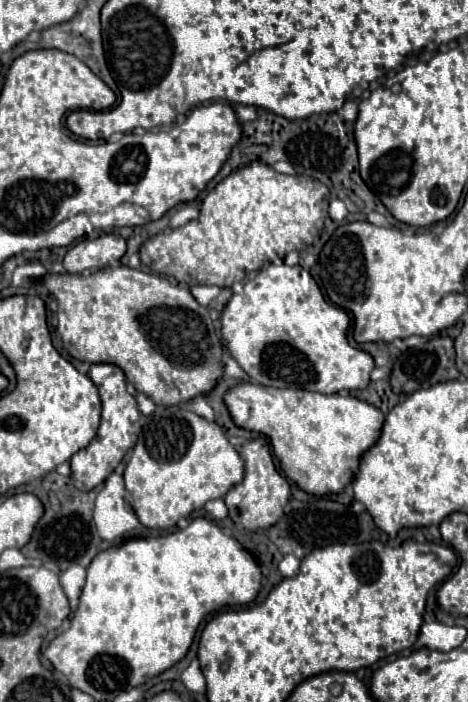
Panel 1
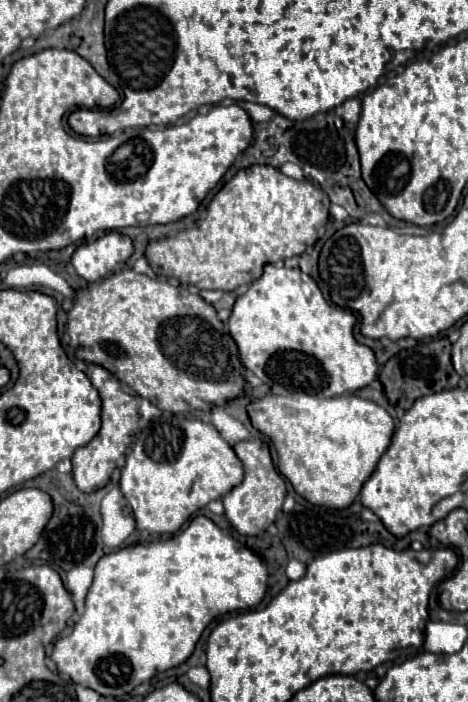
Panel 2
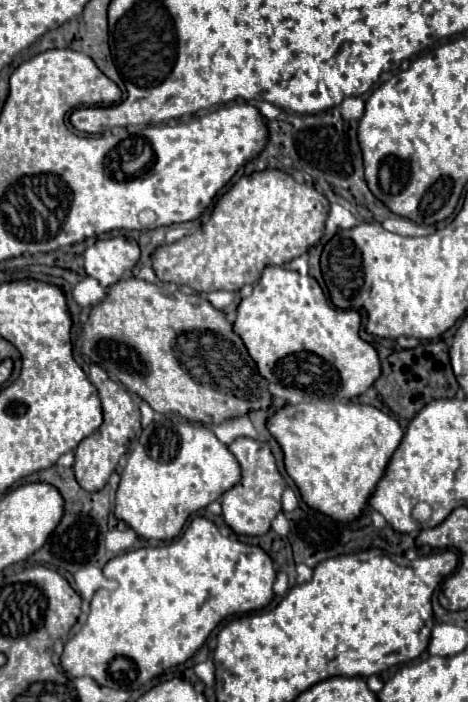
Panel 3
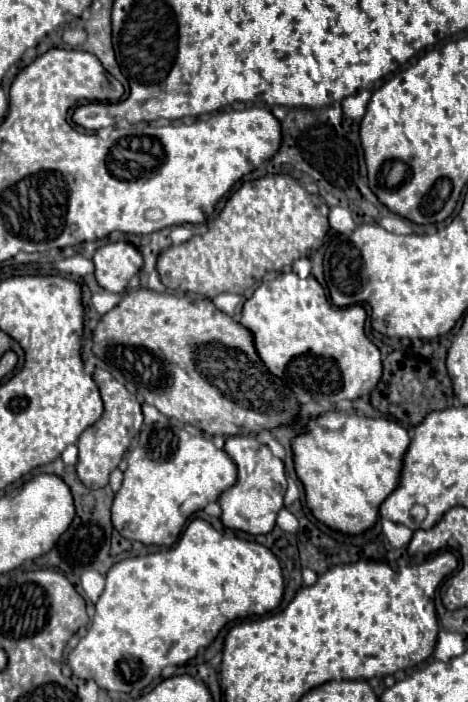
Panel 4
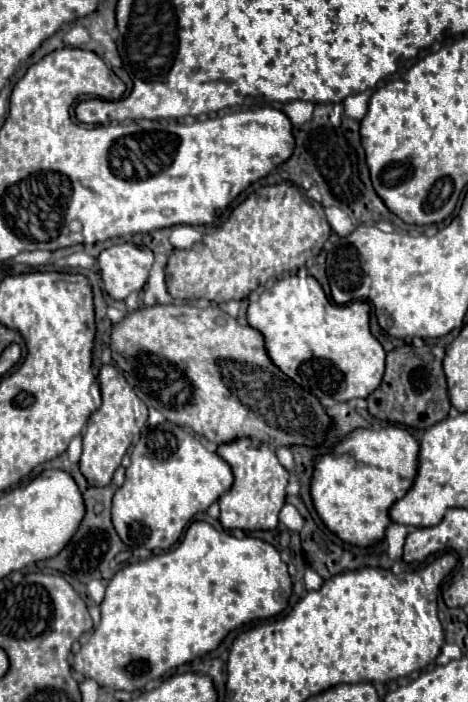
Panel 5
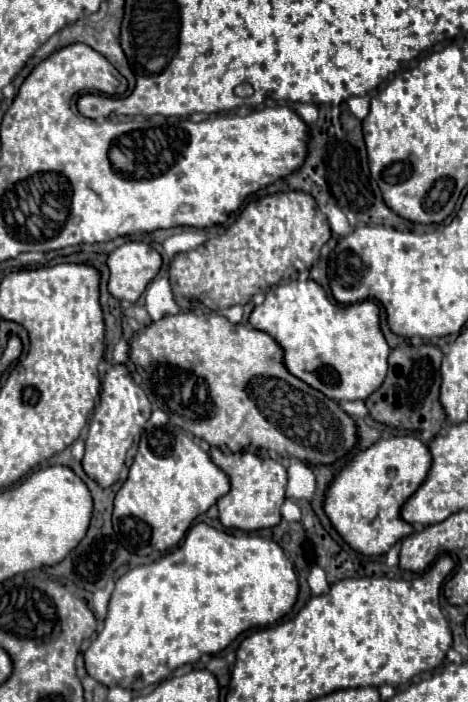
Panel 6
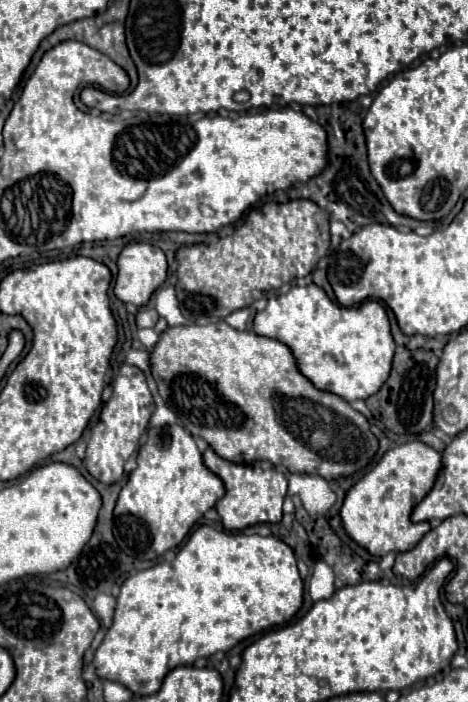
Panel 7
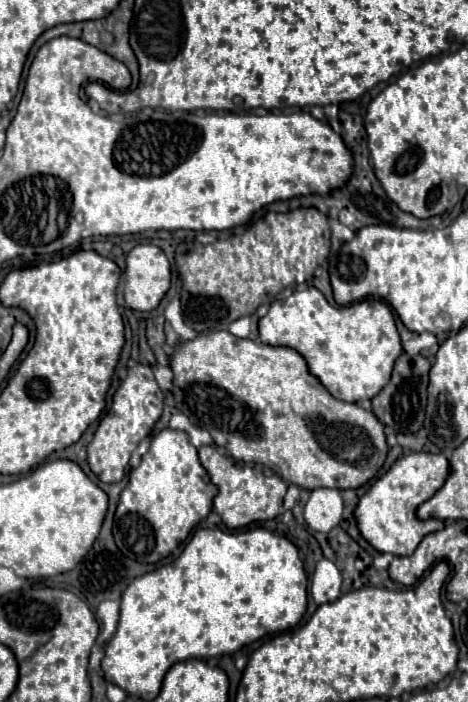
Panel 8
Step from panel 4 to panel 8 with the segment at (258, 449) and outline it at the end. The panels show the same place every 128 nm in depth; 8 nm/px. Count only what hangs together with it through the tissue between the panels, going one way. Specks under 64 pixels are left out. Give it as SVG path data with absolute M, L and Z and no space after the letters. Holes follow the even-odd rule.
M202 446L198 448L200 462L208 470L212 484L218 488L218 494L214 498L214 510L220 514L222 522L230 528L244 528L252 522L264 522L274 518L280 508L286 494L286 484L280 476L264 476L259 467L238 466L226 458L224 452L220 452L216 446Z

